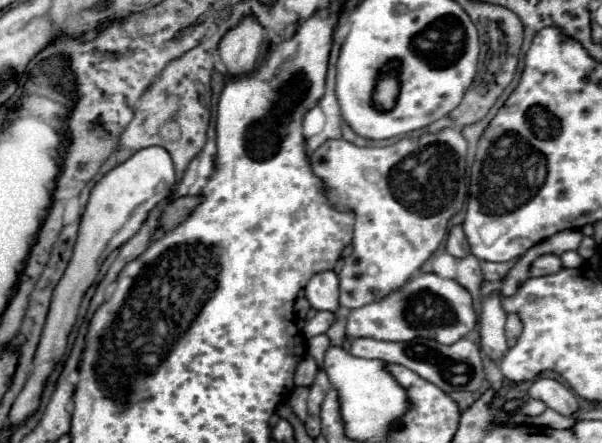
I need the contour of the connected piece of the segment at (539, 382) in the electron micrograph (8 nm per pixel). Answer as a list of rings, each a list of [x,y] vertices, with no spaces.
[[[537,378],[529,386],[529,396],[545,402],[547,408],[551,408],[559,414],[565,414],[565,416],[569,416],[577,410],[577,398],[575,398],[573,390],[553,378]]]

